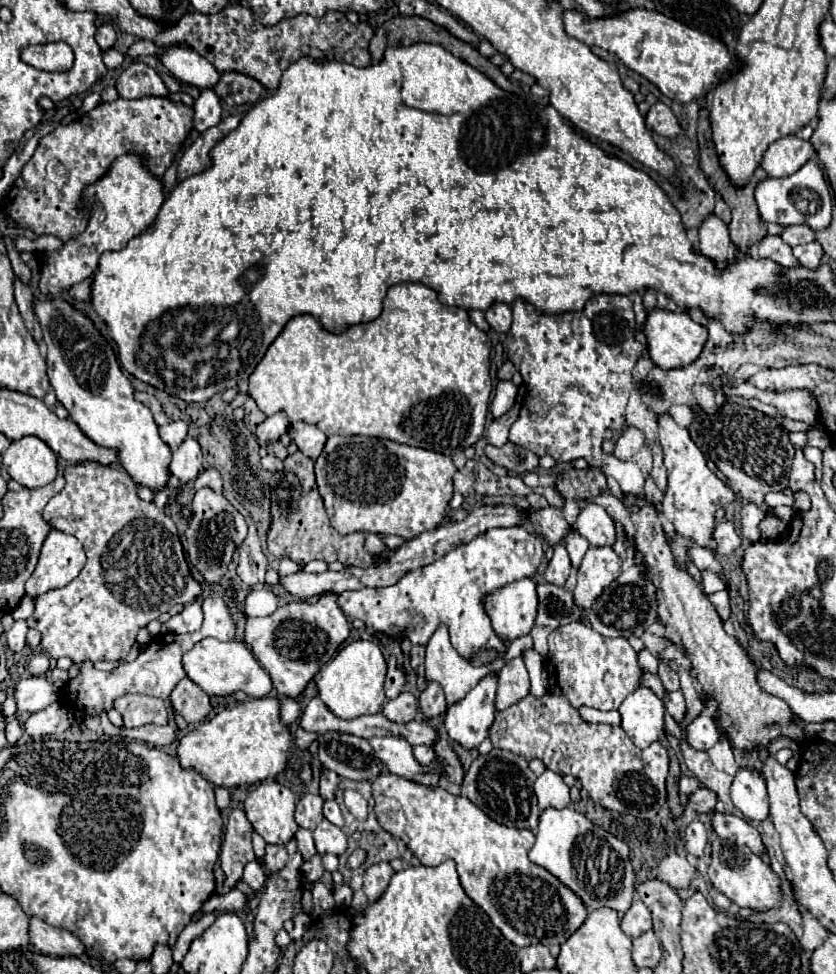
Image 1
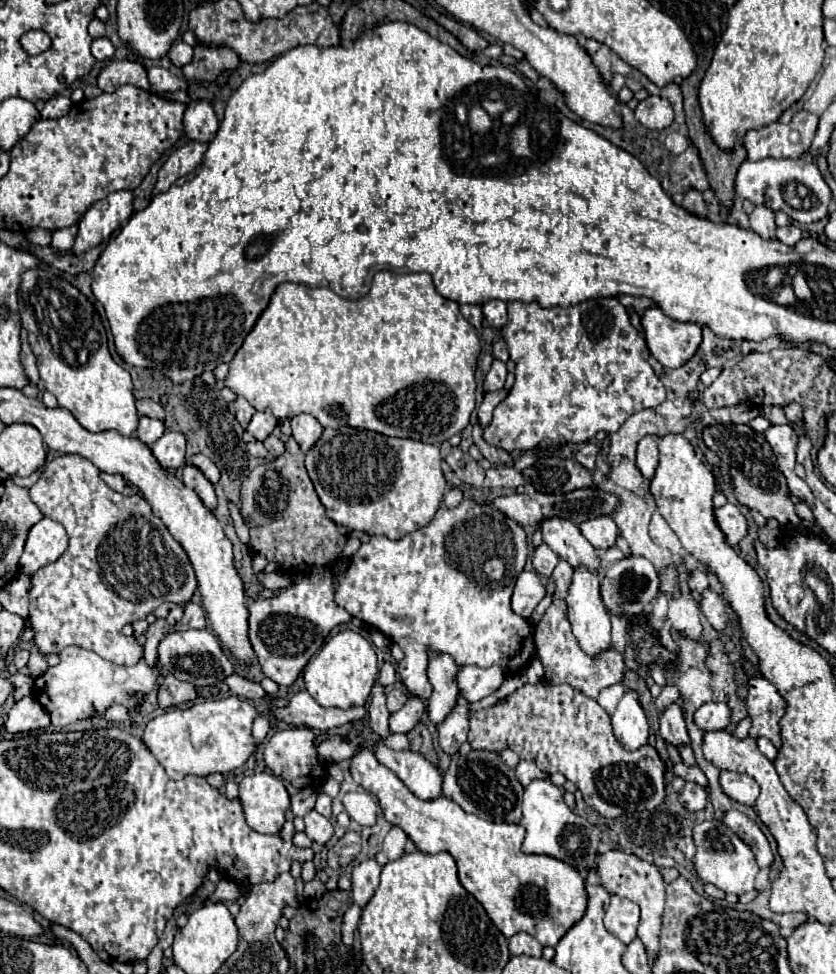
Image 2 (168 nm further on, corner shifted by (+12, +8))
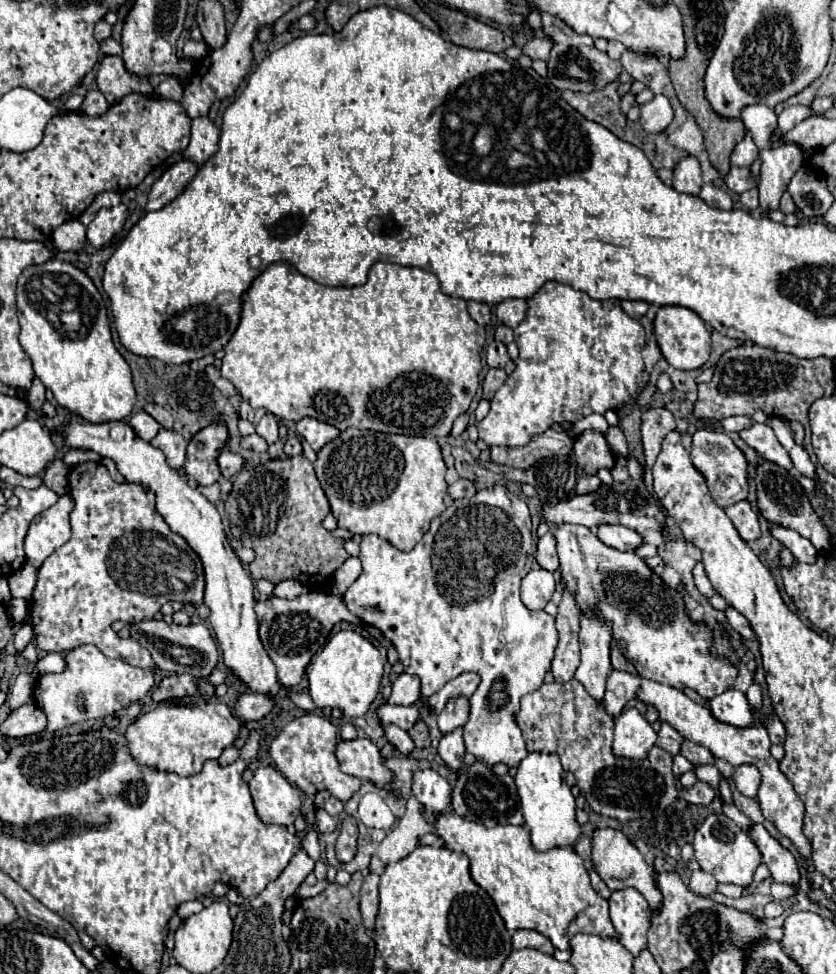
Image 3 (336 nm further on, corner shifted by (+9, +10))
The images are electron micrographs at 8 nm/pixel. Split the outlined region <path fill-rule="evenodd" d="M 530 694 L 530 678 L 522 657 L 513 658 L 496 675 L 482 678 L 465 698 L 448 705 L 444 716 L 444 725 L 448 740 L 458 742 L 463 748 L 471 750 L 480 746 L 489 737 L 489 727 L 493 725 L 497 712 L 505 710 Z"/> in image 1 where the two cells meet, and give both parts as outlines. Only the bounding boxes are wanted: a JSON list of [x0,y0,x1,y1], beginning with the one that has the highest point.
[[495,657,530,711],[443,675,498,750]]

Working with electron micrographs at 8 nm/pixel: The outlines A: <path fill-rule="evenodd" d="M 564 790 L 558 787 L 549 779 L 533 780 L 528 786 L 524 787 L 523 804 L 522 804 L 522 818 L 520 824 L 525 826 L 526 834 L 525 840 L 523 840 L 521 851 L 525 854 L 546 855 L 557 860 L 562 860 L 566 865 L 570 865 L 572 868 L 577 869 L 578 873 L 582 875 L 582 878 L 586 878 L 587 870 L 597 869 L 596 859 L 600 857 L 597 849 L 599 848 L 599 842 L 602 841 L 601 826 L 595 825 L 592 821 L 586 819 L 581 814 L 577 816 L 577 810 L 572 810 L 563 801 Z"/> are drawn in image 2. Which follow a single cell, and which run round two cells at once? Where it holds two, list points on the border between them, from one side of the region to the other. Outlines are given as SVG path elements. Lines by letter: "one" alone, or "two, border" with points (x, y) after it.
A: one

